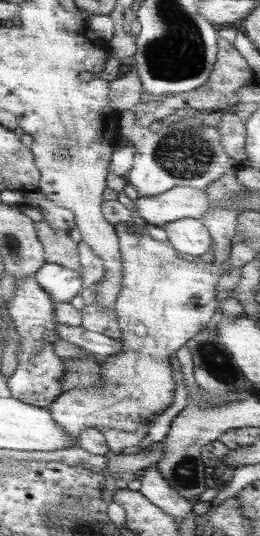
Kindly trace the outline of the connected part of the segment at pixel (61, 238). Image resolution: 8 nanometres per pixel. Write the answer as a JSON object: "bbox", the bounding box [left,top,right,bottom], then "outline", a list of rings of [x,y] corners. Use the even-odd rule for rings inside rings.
{"bbox":[34,222,82,274],"outline":[[[34,222],[34,227],[44,250],[44,259],[47,263],[57,263],[68,268],[76,270],[82,274],[78,250],[71,235],[67,231],[56,231],[52,229],[47,222]]]}

